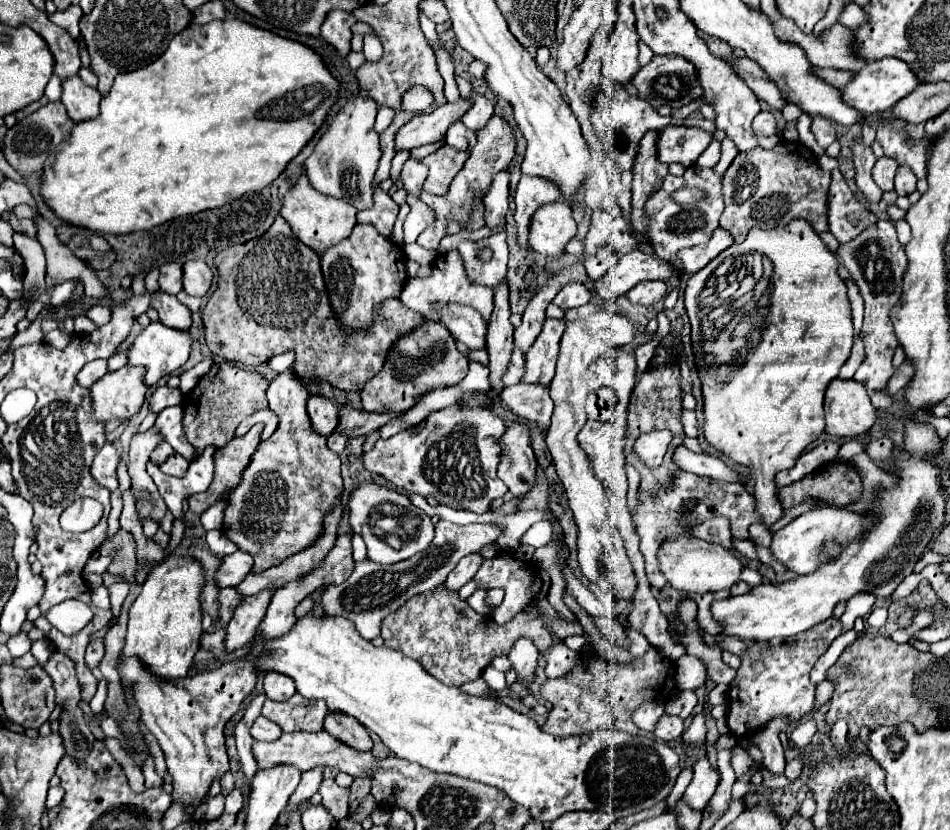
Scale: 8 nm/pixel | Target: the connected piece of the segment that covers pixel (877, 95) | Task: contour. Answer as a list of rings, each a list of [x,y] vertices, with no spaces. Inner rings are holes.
[[[881,58],[881,60],[865,64],[859,72],[855,72],[853,78],[845,86],[839,88],[839,92],[841,92],[841,100],[849,104],[851,108],[855,108],[859,116],[865,118],[865,116],[891,108],[901,98],[905,98],[909,92],[913,92],[913,88],[917,88],[919,84],[921,82],[917,80],[917,76],[913,76],[913,70],[905,62],[897,58]]]

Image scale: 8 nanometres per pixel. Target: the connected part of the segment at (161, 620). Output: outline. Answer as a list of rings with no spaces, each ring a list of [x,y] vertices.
[[[169,556],[153,572],[149,572],[139,598],[129,610],[125,648],[121,658],[139,658],[139,662],[161,680],[179,680],[189,676],[193,656],[201,642],[201,604],[199,592],[203,584],[201,564],[189,558]]]

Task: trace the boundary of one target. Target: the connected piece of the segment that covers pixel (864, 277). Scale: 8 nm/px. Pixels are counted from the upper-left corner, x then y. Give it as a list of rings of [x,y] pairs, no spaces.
[[[879,220],[877,226],[867,228],[865,232],[861,232],[861,236],[851,240],[849,244],[841,244],[837,254],[843,260],[845,268],[849,270],[851,278],[857,282],[861,296],[865,300],[865,322],[861,328],[861,338],[865,342],[865,360],[859,366],[855,380],[865,384],[871,404],[875,408],[889,408],[893,406],[893,398],[885,392],[885,388],[887,388],[887,380],[893,374],[891,360],[897,348],[897,338],[893,332],[893,324],[889,320],[889,308],[893,308],[893,304],[897,304],[901,296],[901,280],[907,268],[905,252],[897,240],[893,222]]]

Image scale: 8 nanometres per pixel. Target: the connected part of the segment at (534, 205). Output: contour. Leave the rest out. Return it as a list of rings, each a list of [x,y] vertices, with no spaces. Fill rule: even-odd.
[[[523,176],[519,186],[517,186],[517,194],[515,194],[515,222],[517,222],[517,244],[525,250],[531,250],[527,244],[527,236],[529,236],[529,224],[533,214],[537,212],[537,208],[545,206],[545,204],[553,204],[561,198],[561,194],[553,188],[553,184],[545,184],[543,180],[531,178],[531,176]]]

